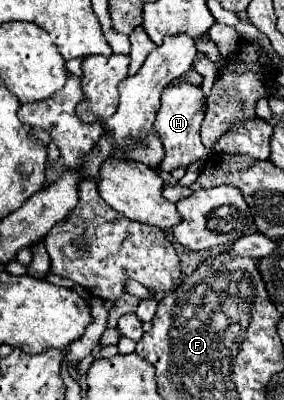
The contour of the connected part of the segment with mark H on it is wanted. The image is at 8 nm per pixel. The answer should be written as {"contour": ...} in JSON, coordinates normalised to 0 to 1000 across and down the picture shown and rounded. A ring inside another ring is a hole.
{"contour":[[[673,210],[602,215],[602,220],[574,225],[567,270],[560,270],[546,310],[539,310],[546,330],[560,335],[574,370],[581,370],[581,390],[560,410],[567,430],[609,430],[616,420],[658,420],[665,410],[722,400],[729,390],[743,390],[736,370],[722,370],[708,360],[708,345],[701,345],[701,315],[708,315],[708,300],[715,300],[708,255],[715,255],[708,225],[673,215]]]}

